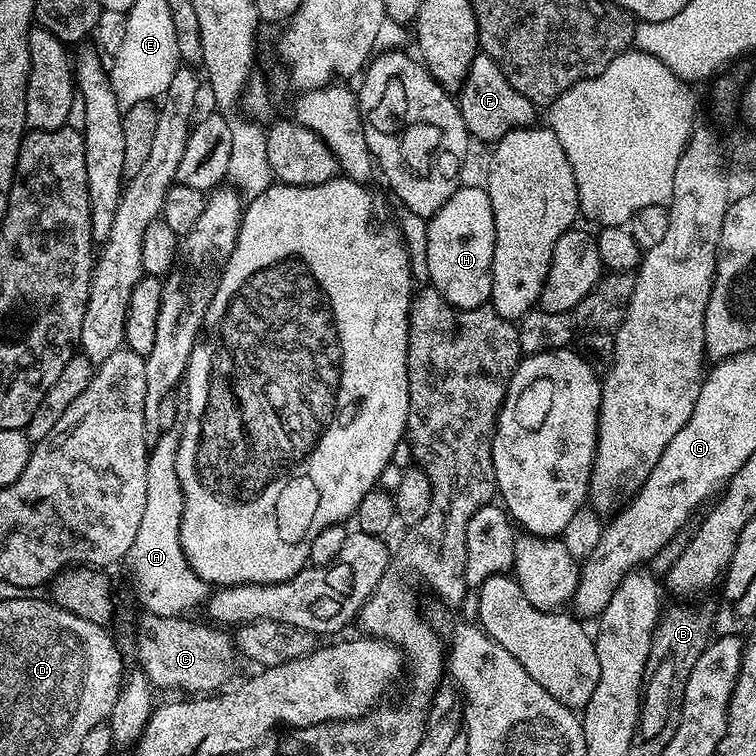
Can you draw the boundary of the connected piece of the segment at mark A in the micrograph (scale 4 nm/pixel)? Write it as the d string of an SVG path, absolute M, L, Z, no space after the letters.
M168 426L163 429L158 444L148 453L146 466L146 507L134 546L130 546L126 565L136 579L136 596L145 613L153 616L184 616L191 608L205 603L210 595L210 585L186 562L186 554L180 541L182 526L182 486L178 482L176 455L180 441L180 428Z

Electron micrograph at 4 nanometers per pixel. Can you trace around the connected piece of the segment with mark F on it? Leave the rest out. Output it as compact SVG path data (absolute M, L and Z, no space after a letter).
M477 54L474 62L470 62L470 70L466 74L466 82L458 93L458 103L460 106L462 119L466 130L473 141L489 140L495 142L519 128L527 128L535 125L537 105L530 102L498 70L498 66L489 56Z

